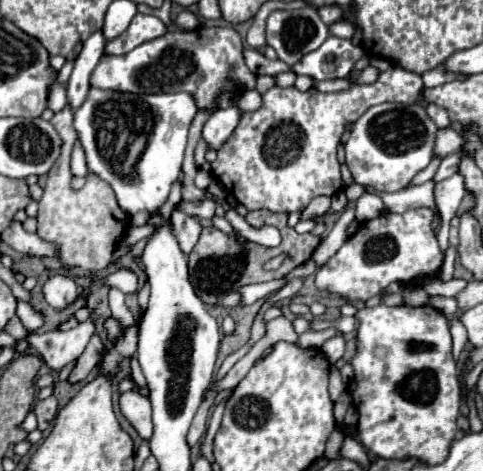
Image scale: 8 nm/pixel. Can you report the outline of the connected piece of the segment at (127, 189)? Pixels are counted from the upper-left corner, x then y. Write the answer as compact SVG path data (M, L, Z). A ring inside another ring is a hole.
M90 89L84 105L74 113L74 129L86 151L86 163L92 173L112 185L120 207L134 215L138 211L156 213L156 209L168 199L170 185L178 179L186 149L186 137L192 119L198 113L194 95L190 93L156 93L156 95L134 95L118 91Z

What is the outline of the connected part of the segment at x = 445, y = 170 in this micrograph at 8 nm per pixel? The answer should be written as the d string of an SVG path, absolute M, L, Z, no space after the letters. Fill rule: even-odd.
M460 151L460 153L454 153L454 155L450 155L450 157L446 157L446 159L440 163L440 167L438 167L436 175L434 175L434 181L442 181L442 179L452 177L452 175L458 171L460 159L462 159L462 151Z

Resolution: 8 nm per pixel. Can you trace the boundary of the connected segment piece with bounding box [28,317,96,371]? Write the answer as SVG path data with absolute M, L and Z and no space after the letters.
M90 317L68 331L50 331L42 335L30 335L28 343L38 351L38 355L50 369L60 371L64 365L68 365L70 361L76 361L82 355L94 331L96 331L96 321L94 317Z

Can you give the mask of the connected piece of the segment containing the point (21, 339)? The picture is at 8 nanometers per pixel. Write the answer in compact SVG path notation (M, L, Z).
M14 316L5 326L4 331L10 334L17 341L16 352L18 353L18 343L27 343L27 330L22 325L17 316Z

